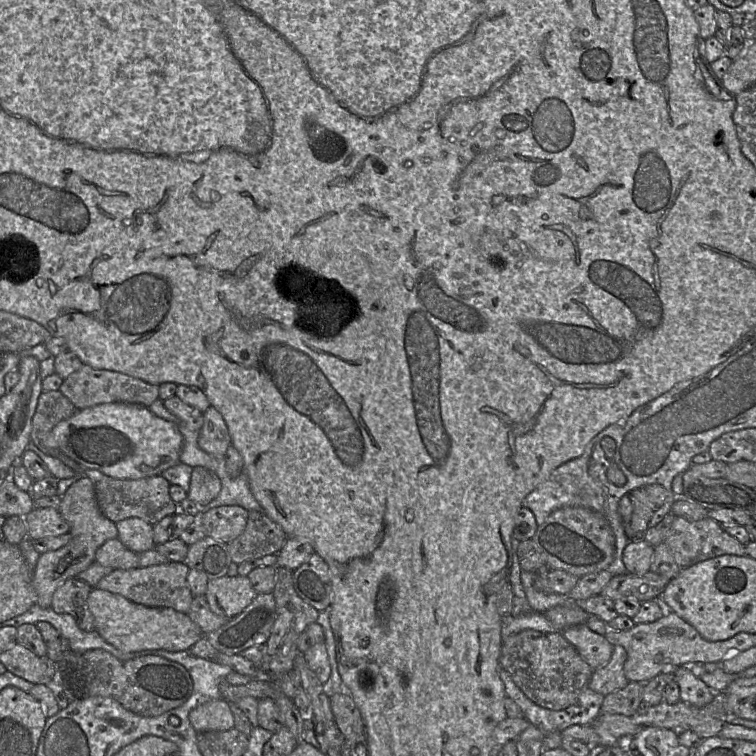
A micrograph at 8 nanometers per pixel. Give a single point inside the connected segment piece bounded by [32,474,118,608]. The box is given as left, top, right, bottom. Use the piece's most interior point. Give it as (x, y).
(89, 528)

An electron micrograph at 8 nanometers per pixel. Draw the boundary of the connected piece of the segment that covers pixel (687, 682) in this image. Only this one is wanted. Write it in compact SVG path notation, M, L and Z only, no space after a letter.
M679 666L674 669L674 681L680 688L680 700L696 707L703 707L712 702L715 692L700 678L700 671L693 671L691 666Z

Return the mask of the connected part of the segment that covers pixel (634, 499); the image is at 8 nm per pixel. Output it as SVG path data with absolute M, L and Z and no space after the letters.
M636 489L619 500L618 512L627 538L640 540L648 529L649 521L657 508L648 499L644 489Z

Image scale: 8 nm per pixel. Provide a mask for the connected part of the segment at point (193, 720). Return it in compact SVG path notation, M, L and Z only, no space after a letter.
M224 699L211 700L194 708L189 721L197 733L225 731L234 727L234 718L229 702Z

